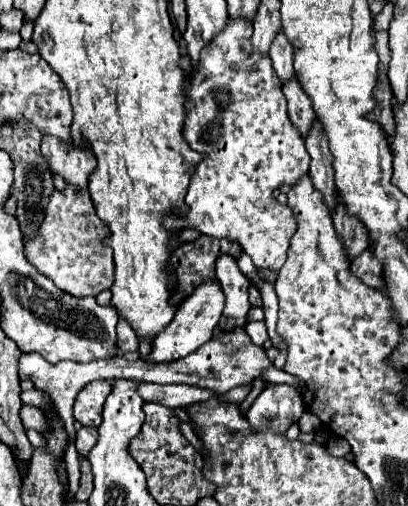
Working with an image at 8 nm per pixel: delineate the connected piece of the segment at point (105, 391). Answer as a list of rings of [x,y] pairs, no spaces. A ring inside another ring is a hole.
[[[97,381],[97,383],[89,383],[89,387],[85,387],[85,391],[81,391],[81,395],[77,395],[75,399],[75,407],[73,407],[73,417],[87,427],[99,427],[101,425],[101,411],[103,411],[103,403],[107,399],[107,395],[111,393],[111,385],[107,381]]]

